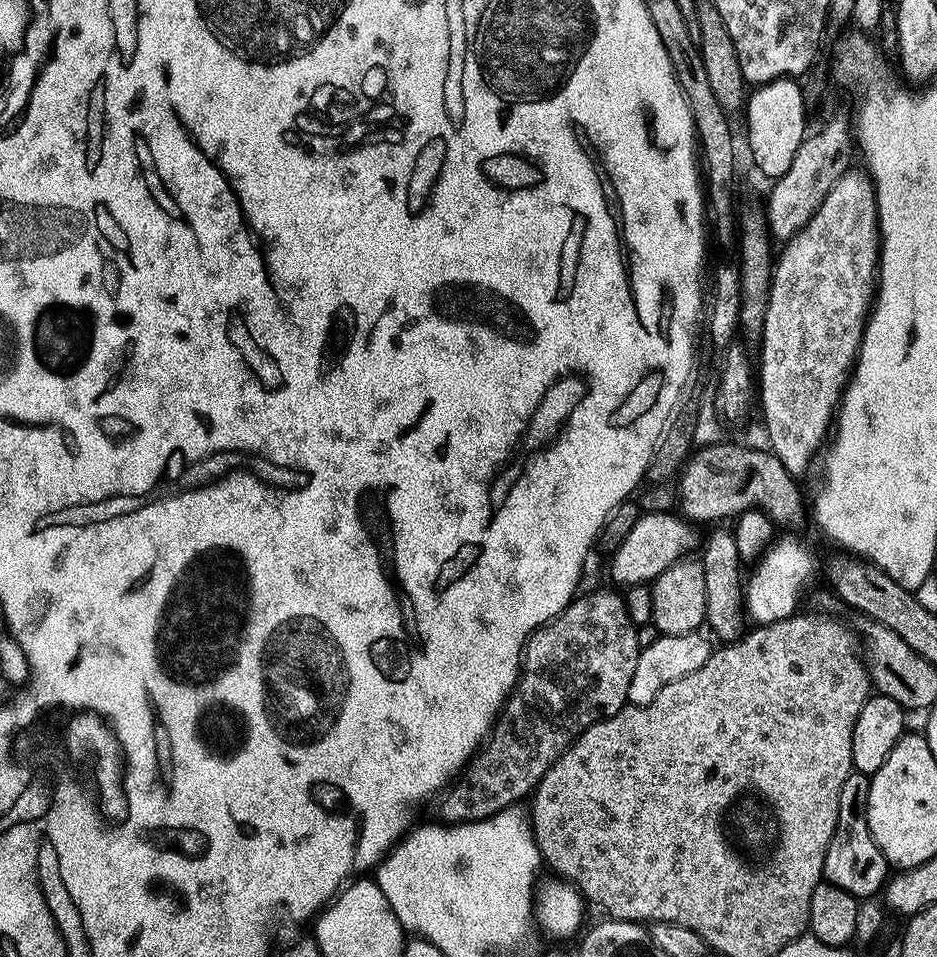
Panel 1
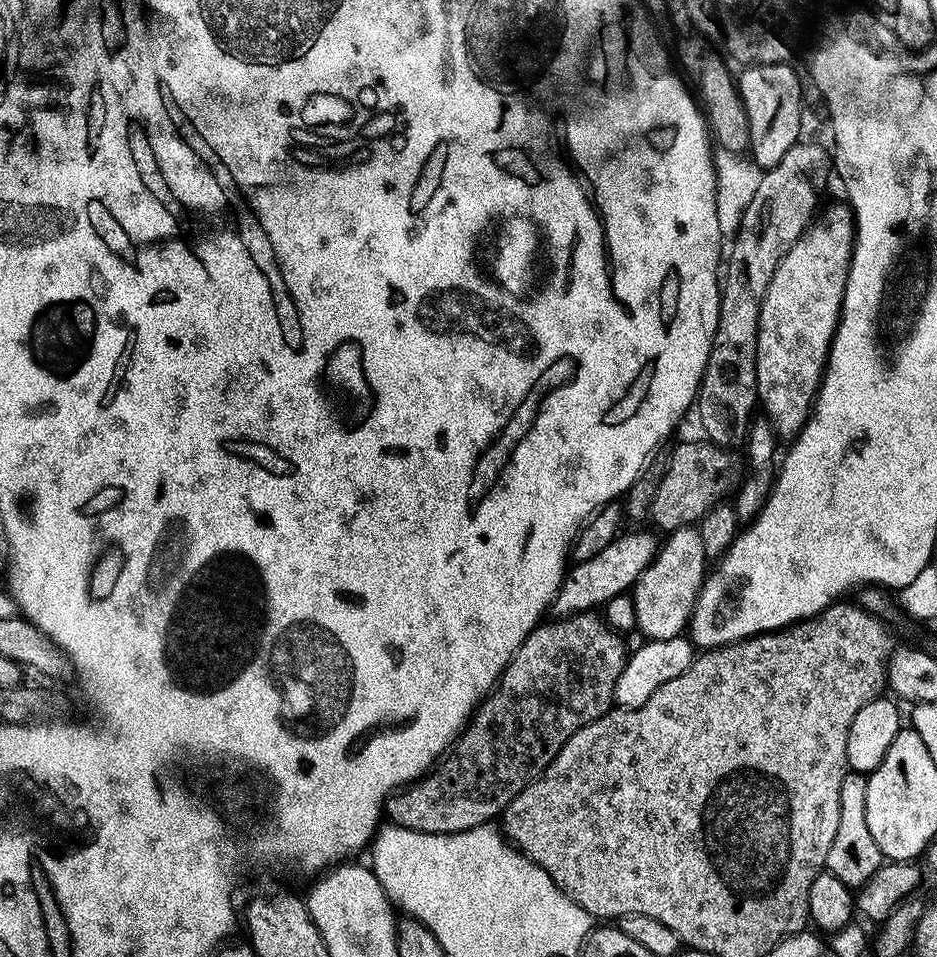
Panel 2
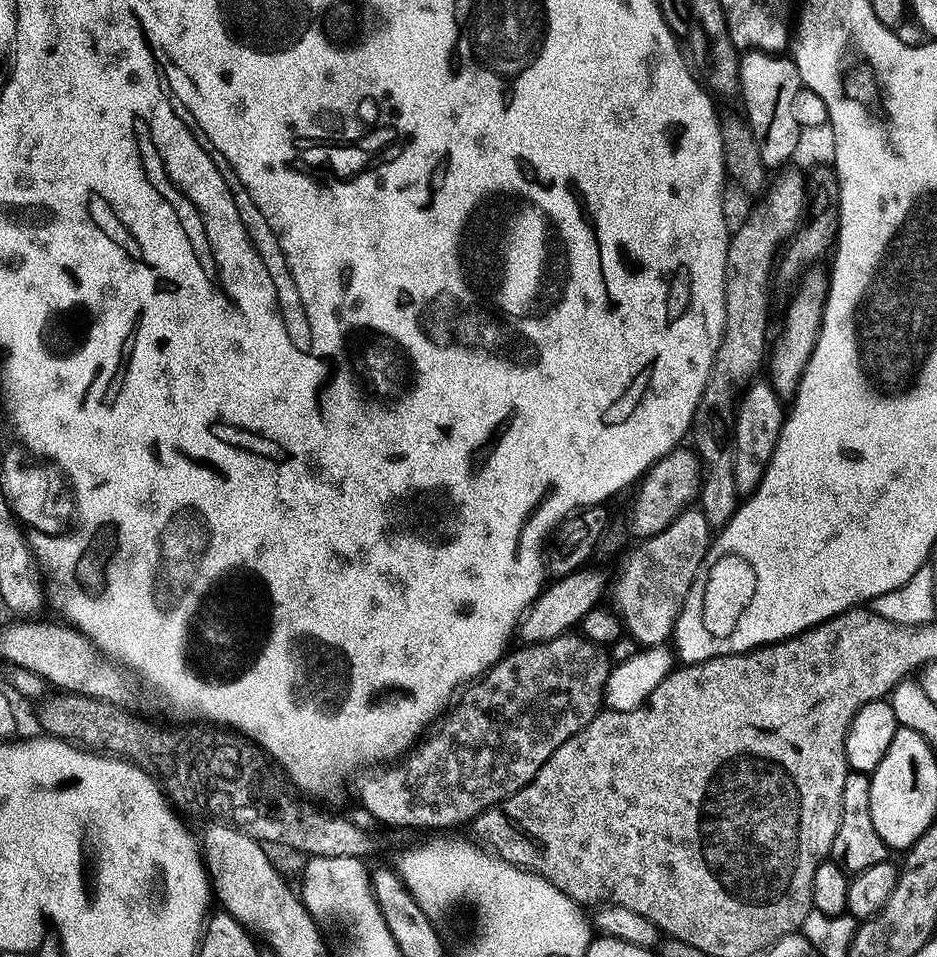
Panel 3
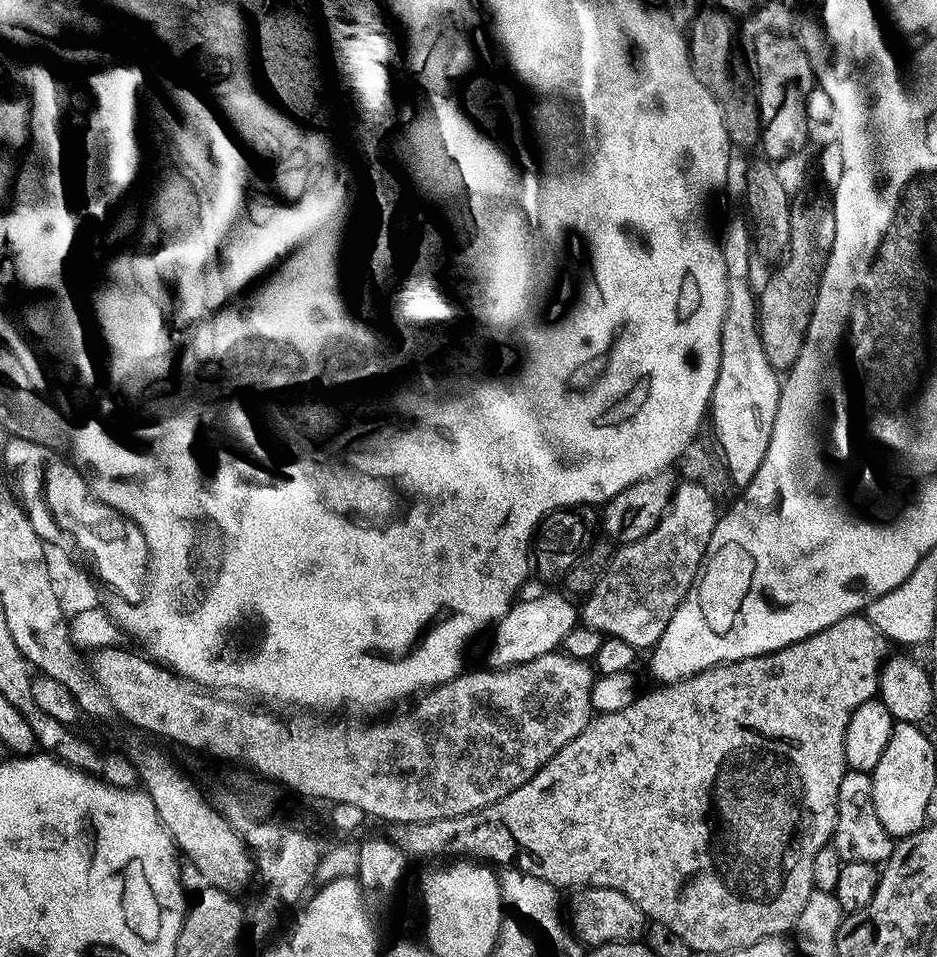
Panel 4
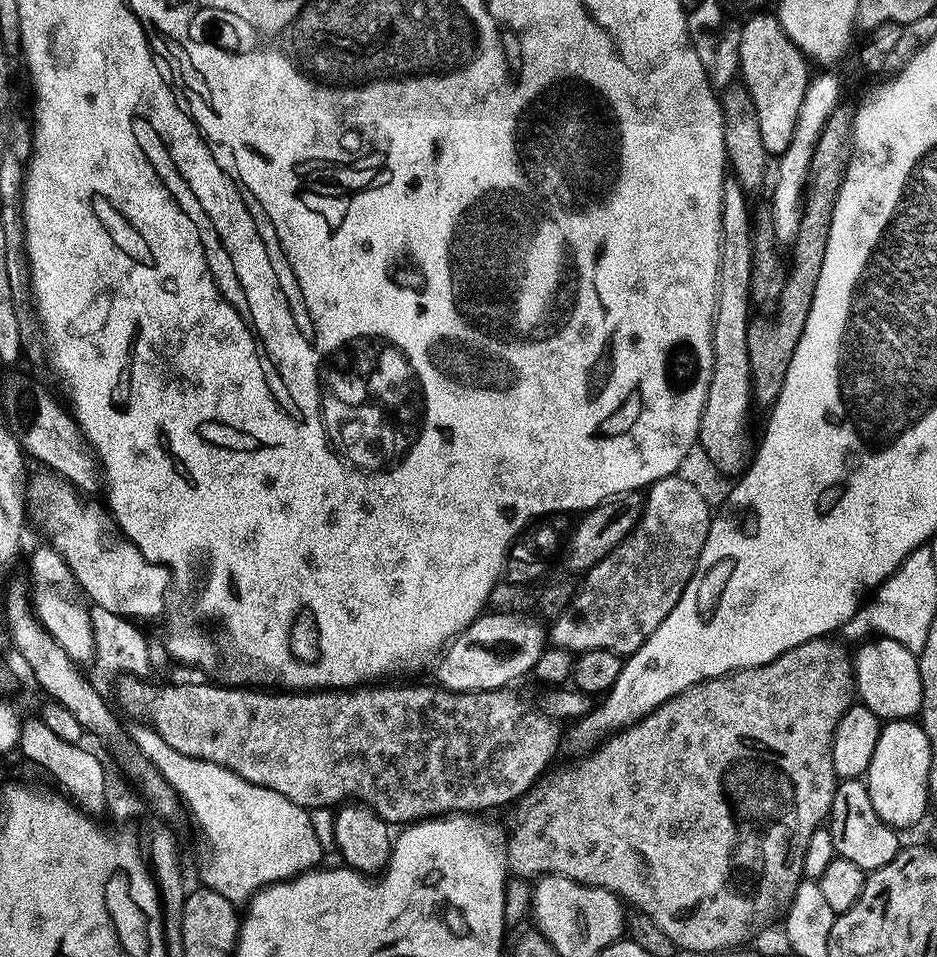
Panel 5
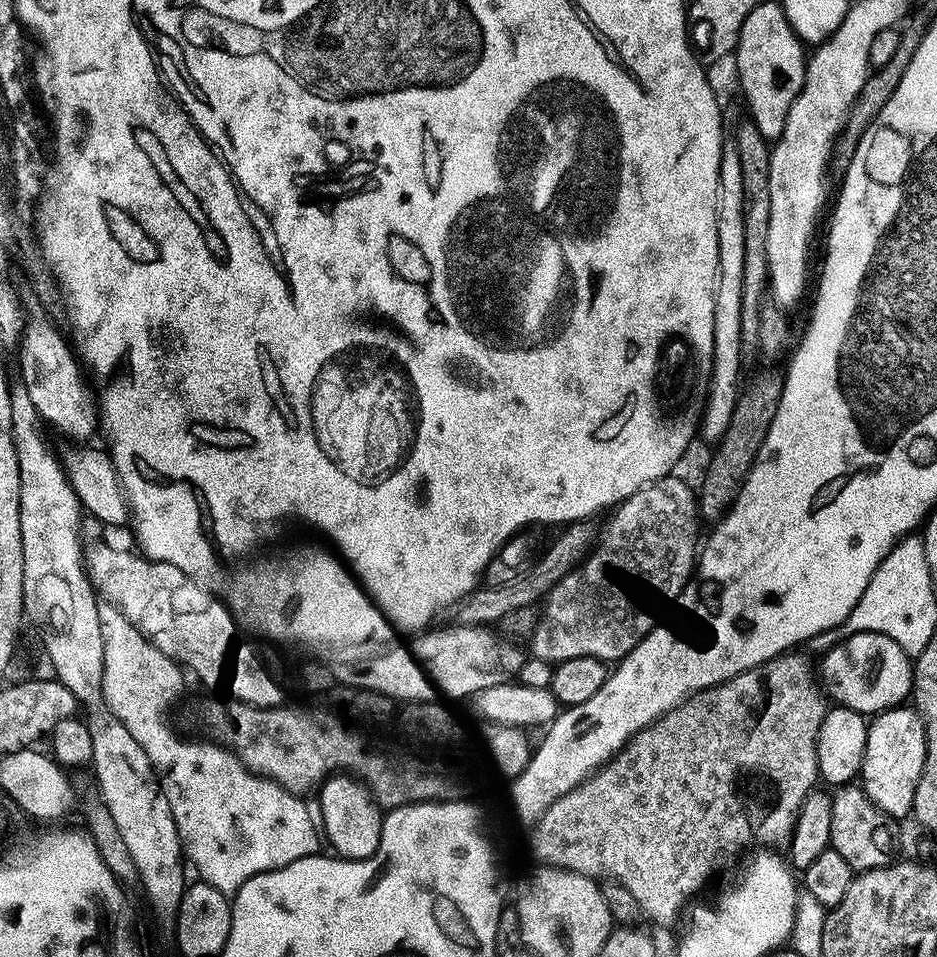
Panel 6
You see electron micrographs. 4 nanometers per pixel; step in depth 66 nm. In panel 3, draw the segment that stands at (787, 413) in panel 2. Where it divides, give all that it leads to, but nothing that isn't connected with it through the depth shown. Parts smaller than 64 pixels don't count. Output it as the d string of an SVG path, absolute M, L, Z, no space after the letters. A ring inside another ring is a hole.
M820 270L809 271L803 277L799 285L800 293L788 308L788 321L780 332L780 341L776 345L773 343L770 348L770 359L767 361L766 370L768 368L769 374L772 375L770 377L772 389L781 398L791 398L796 395L800 375L808 365L808 359L816 345L816 336L820 332L820 313L823 312L824 300L828 297L828 276L816 271Z

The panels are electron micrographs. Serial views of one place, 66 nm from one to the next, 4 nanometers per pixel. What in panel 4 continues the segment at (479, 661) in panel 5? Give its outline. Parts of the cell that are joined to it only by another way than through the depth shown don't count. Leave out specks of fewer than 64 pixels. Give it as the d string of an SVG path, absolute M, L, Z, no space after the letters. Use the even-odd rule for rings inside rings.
M563 591L544 592L541 596L530 597L529 600L518 600L511 605L513 608L509 612L507 609L495 621L494 627L491 629L491 632L493 631L492 645L488 648L487 664L489 669L509 668L515 664L540 658L542 654L557 651L572 628L577 627L577 605L575 608L572 605L573 597Z

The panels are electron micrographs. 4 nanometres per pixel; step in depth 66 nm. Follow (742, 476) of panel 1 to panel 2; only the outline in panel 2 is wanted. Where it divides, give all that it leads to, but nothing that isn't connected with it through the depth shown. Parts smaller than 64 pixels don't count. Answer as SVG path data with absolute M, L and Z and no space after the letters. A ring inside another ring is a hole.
M679 441L676 446L670 451L669 465L650 507L653 522L664 534L675 528L699 525L718 501L727 497L724 495L728 488L735 489L742 479L742 460L735 456L735 451L702 441Z

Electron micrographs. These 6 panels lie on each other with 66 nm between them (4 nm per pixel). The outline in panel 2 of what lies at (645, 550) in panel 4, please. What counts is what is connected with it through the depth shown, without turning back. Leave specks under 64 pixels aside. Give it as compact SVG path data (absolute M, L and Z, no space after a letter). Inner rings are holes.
M696 526L687 528L675 528L667 533L668 540L659 545L655 558L646 566L646 570L636 580L630 589L630 595L633 600L633 610L636 618L636 628L640 629L648 640L665 640L681 635L689 627L692 619L692 611L696 605L696 599L700 593L700 587L704 585L706 575L706 557L703 552L702 538L700 529Z

